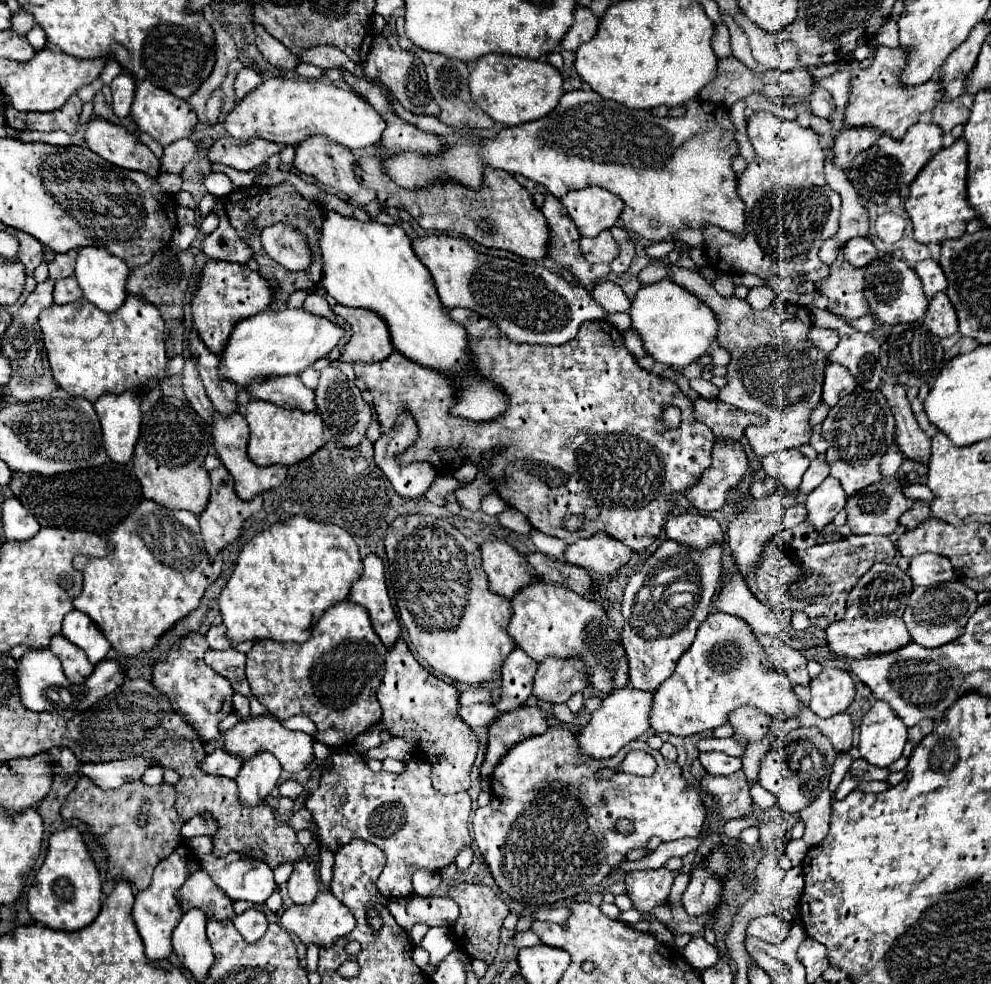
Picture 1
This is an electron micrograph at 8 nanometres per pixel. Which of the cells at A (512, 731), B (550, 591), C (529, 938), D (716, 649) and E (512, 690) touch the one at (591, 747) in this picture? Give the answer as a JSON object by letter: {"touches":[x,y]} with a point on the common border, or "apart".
{"A":"apart","B":{"touches":[615,690]},"C":"apart","D":{"touches":[649,711]},"E":"apart"}

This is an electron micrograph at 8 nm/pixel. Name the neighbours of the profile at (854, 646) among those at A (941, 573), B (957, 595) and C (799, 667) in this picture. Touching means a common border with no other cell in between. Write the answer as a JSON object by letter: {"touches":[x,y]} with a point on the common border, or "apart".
{"A":{"touches":[910,578]},"B":{"touches":[903,614]},"C":"apart"}

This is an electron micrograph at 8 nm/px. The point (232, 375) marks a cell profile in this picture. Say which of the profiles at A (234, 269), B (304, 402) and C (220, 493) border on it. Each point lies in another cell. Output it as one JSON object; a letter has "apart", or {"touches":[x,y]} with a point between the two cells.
{"A":{"touches":[238,322]},"B":{"touches":[271,377]},"C":"apart"}

